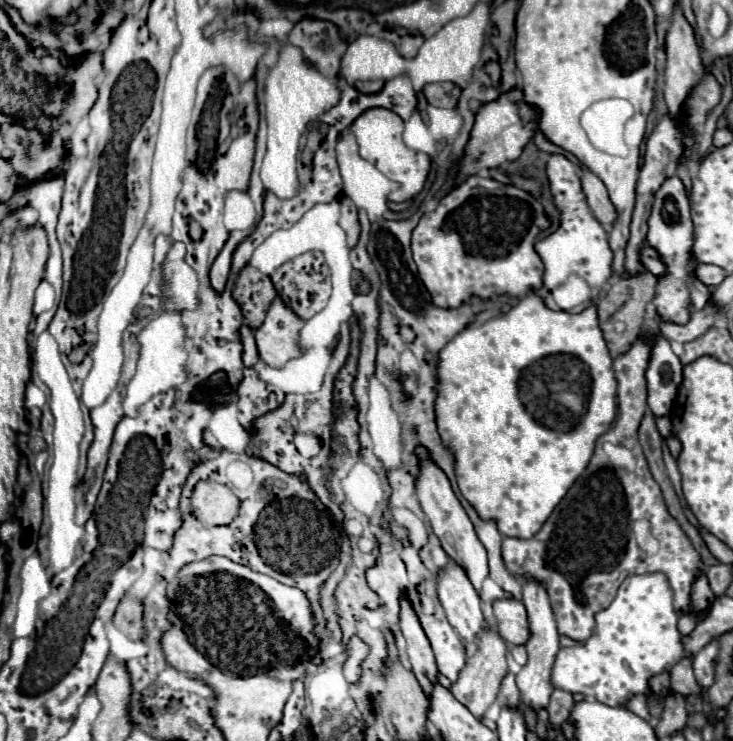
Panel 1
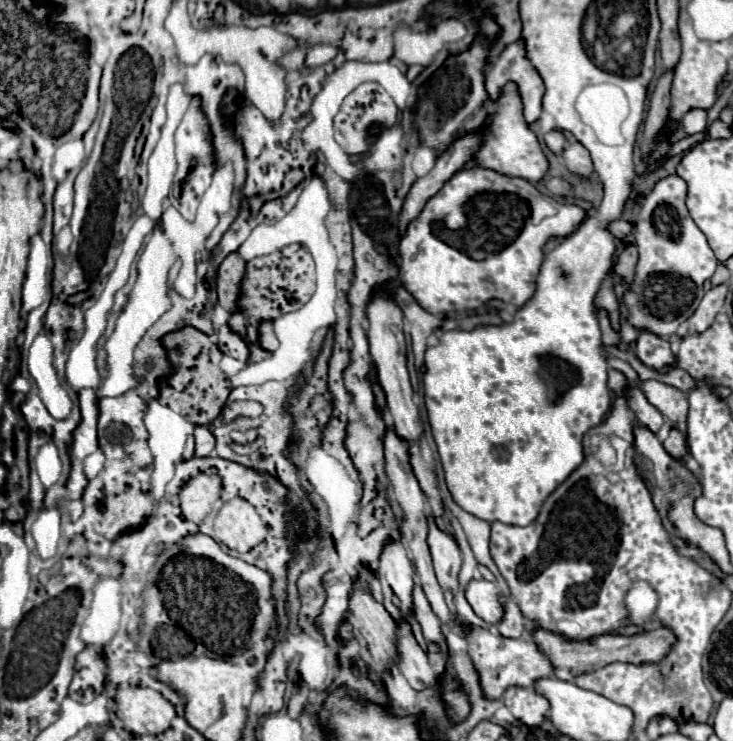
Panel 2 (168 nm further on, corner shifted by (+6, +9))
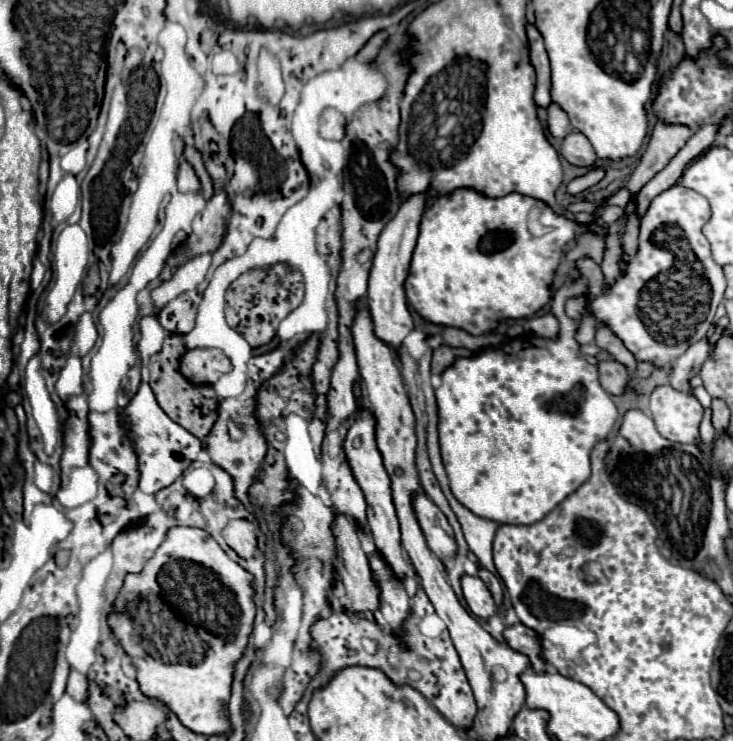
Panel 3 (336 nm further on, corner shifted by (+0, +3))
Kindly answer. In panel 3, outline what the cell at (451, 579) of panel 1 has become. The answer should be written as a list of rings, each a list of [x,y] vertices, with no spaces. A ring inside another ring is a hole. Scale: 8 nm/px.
[[[416,491],[412,495],[412,507],[428,547],[436,553],[440,561],[452,559],[456,553],[456,541],[454,541],[454,531],[448,525],[448,519],[444,517],[444,513],[422,491]]]

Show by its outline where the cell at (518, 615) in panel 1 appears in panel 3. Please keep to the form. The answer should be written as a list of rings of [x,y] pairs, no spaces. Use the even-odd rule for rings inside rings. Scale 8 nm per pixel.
[[[462,575],[460,579],[462,585],[462,593],[464,599],[468,603],[468,609],[480,617],[480,619],[488,619],[496,613],[496,603],[488,591],[488,587],[484,585],[484,581],[480,577],[472,577],[472,575]]]

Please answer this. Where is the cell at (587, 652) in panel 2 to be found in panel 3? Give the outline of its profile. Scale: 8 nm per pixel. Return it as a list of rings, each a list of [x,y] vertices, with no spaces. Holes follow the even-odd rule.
[[[516,623],[516,625],[506,627],[502,635],[504,635],[508,647],[512,647],[514,651],[518,651],[530,659],[530,667],[536,673],[546,671],[546,663],[540,657],[540,637],[536,631],[524,627],[522,623]]]

